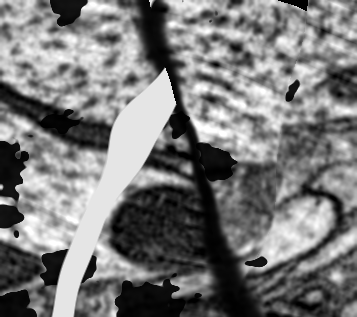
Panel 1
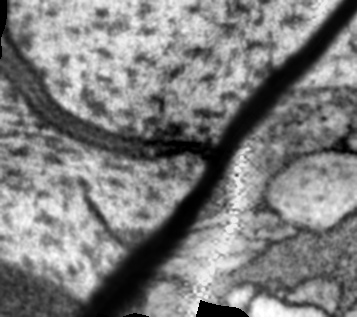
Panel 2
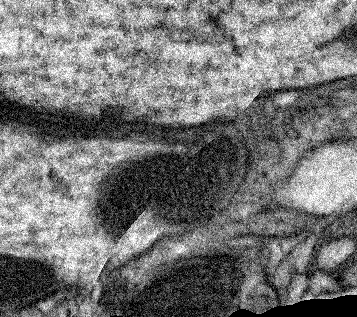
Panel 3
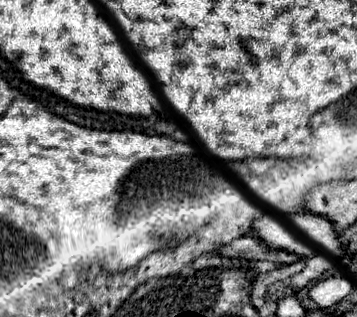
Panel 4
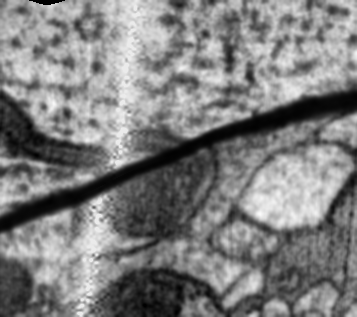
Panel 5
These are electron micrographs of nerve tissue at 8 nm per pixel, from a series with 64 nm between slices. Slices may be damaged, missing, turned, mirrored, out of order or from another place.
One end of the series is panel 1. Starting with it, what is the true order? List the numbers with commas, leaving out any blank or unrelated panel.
1, 4, 3, 5, 2

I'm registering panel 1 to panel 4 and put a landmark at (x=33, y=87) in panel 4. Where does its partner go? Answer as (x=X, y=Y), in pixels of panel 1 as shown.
(x=24, y=95)

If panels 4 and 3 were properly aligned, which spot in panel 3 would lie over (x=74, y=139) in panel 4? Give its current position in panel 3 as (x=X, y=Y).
(x=38, y=160)

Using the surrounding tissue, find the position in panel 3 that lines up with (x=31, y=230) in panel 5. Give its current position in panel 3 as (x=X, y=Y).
(x=60, y=242)

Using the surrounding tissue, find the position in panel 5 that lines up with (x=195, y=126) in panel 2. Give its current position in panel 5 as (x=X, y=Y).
(x=166, y=108)

